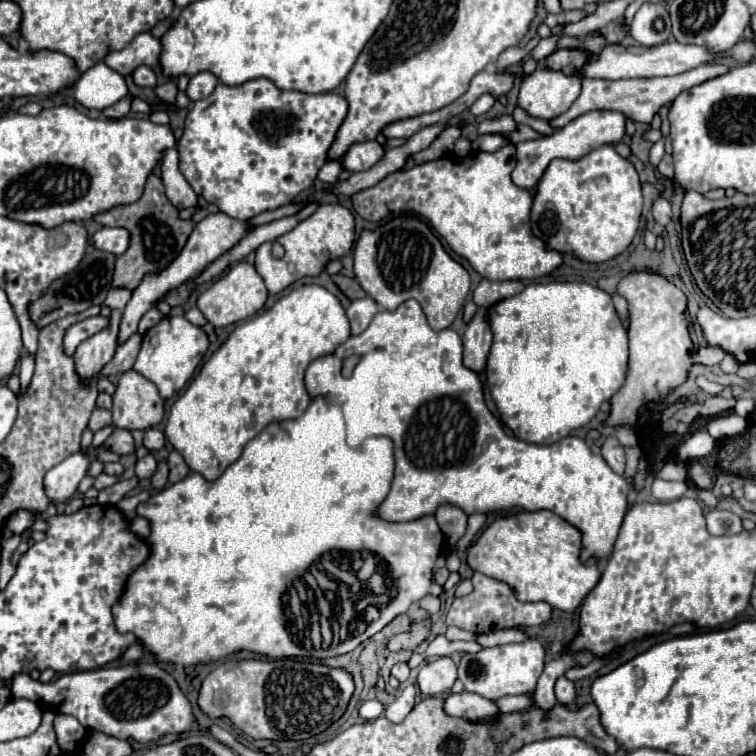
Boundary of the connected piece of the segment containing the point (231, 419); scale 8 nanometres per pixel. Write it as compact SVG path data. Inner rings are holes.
M300 285L288 295L282 295L270 309L258 313L250 321L240 323L228 339L202 365L186 391L176 399L166 423L166 437L184 457L188 467L202 473L208 481L218 479L228 465L232 465L250 439L254 439L268 423L296 419L310 405L312 397L304 387L304 371L314 359L332 353L350 337L350 323L346 311L336 295L322 285Z

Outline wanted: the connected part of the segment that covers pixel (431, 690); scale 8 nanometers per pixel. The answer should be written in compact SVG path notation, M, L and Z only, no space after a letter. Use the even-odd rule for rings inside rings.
M450 657L428 661L418 675L418 685L424 695L448 693L456 681L456 663Z

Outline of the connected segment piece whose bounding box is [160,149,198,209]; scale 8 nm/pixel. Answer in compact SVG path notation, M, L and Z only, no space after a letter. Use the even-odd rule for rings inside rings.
M176 149L162 151L160 169L162 169L166 197L176 209L188 209L188 207L198 205L196 193L192 191L190 183L184 179L184 175L178 169L178 151Z

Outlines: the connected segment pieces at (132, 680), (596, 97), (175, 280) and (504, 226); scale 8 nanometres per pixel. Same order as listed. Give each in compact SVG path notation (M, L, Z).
M130 663L122 667L102 667L60 675L56 681L40 683L30 675L14 675L12 695L48 705L58 713L74 715L86 729L94 729L118 739L150 743L168 733L196 731L198 723L192 705L180 691L176 679L158 663Z
M702 65L702 67L696 67L692 71L686 71L686 73L680 73L680 75L674 75L674 77L654 77L654 79L620 79L620 81L606 81L606 79L590 79L590 77L584 77L582 81L582 93L578 95L578 99L570 105L568 111L564 111L562 115L550 119L550 127L564 127L568 125L572 119L588 113L588 111L594 111L594 109L614 109L614 111L622 111L626 113L632 121L640 121L640 123L652 123L654 115L660 111L662 105L674 101L682 91L688 91L708 79L714 79L716 75L724 75L728 73L730 69L726 65Z
M224 213L208 215L200 223L196 223L196 227L190 233L190 237L188 237L184 249L180 251L180 255L164 271L156 271L156 275L146 275L141 284L132 292L121 318L118 345L123 344L132 334L137 332L138 323L148 309L152 309L164 295L168 295L170 291L178 289L190 277L198 275L202 269L206 269L216 257L220 257L226 251L230 251L244 237L246 231L248 231L248 225L244 221L236 221L236 219L232 219L232 217L224 215Z
M506 145L496 153L472 153L468 157L442 157L424 165L416 165L408 171L396 171L388 175L378 185L352 195L352 203L354 203L354 211L368 221L384 219L386 211L418 213L420 217L432 223L436 233L446 239L446 243L454 253L468 259L474 271L478 271L486 279L492 281L536 279L536 277L550 275L562 263L562 255L558 251L546 249L546 243L532 235L532 229L528 227L528 215L532 209L534 191L522 189L512 183L510 173L514 167L516 167L514 145Z

